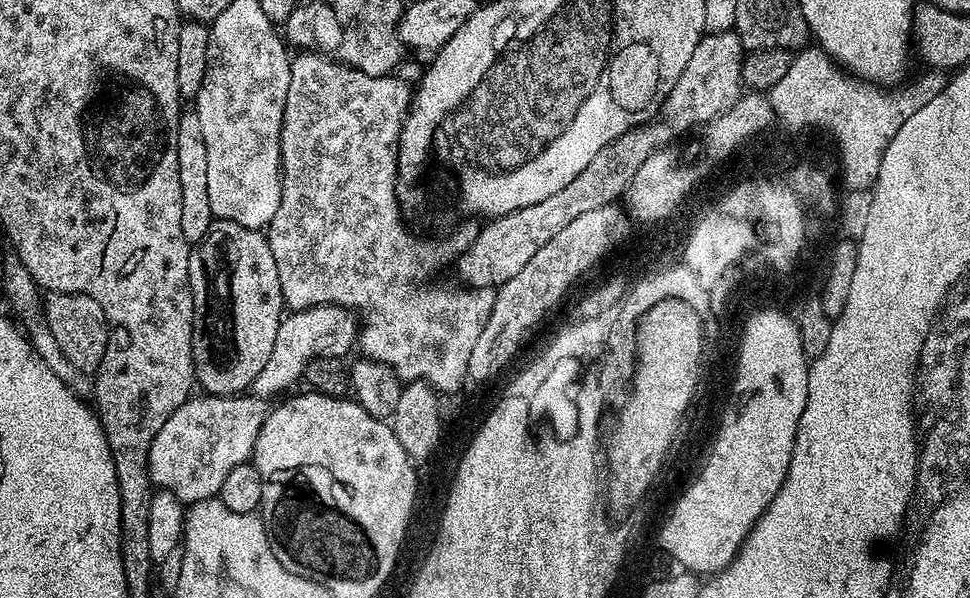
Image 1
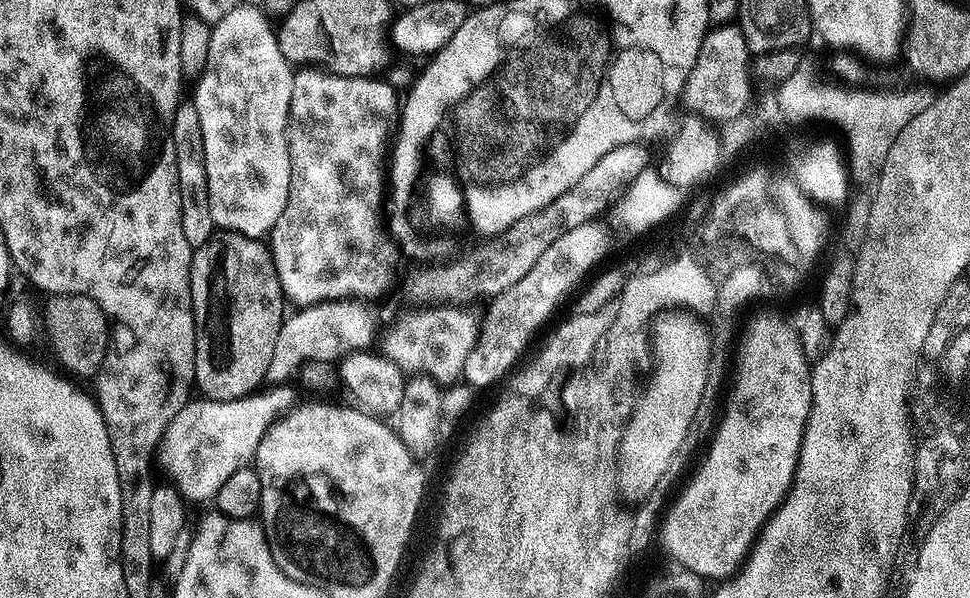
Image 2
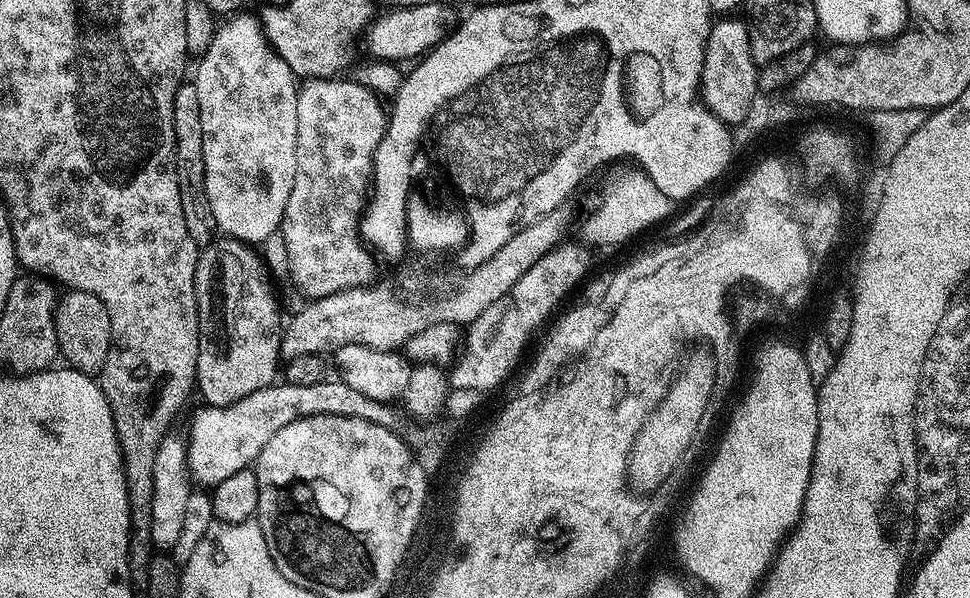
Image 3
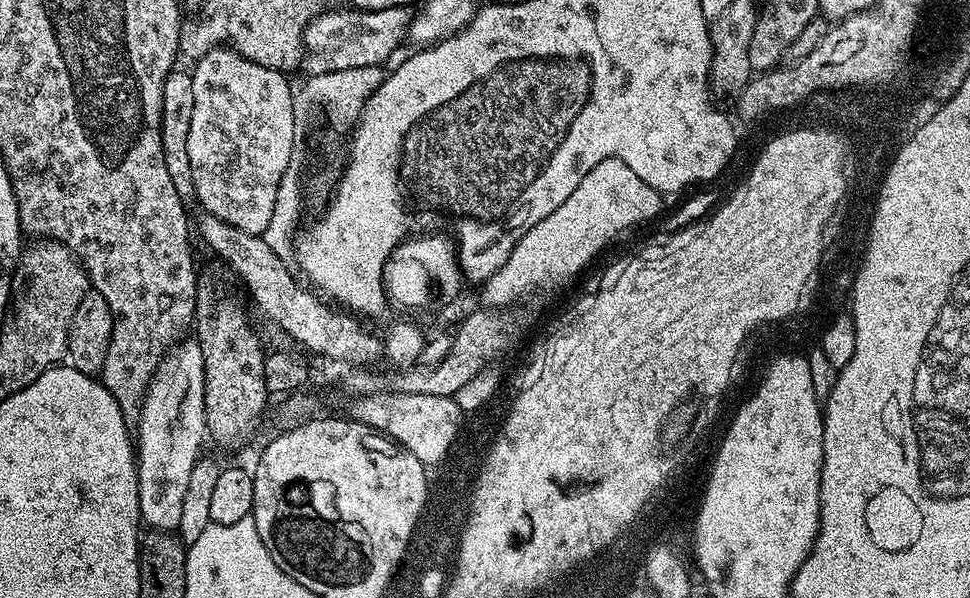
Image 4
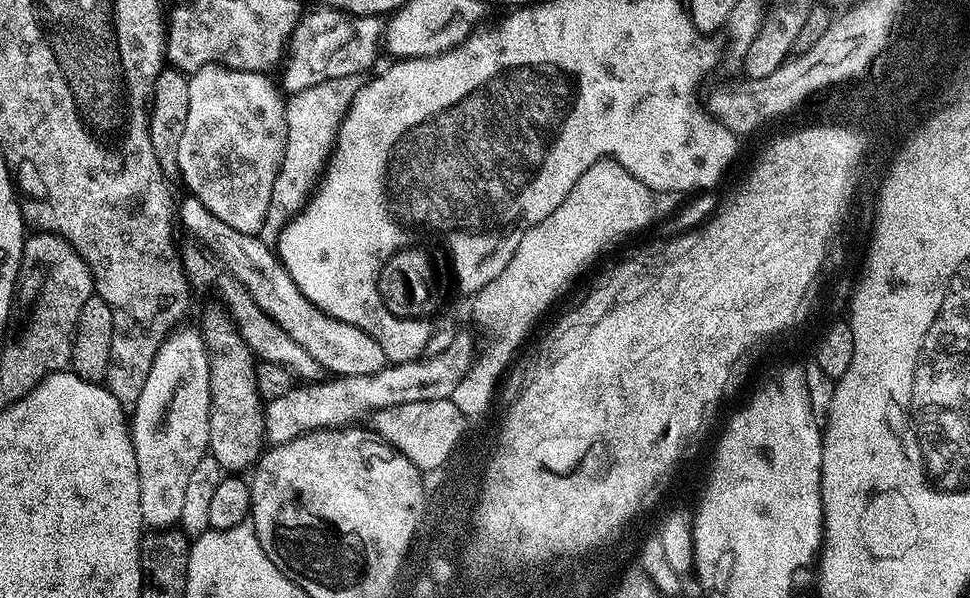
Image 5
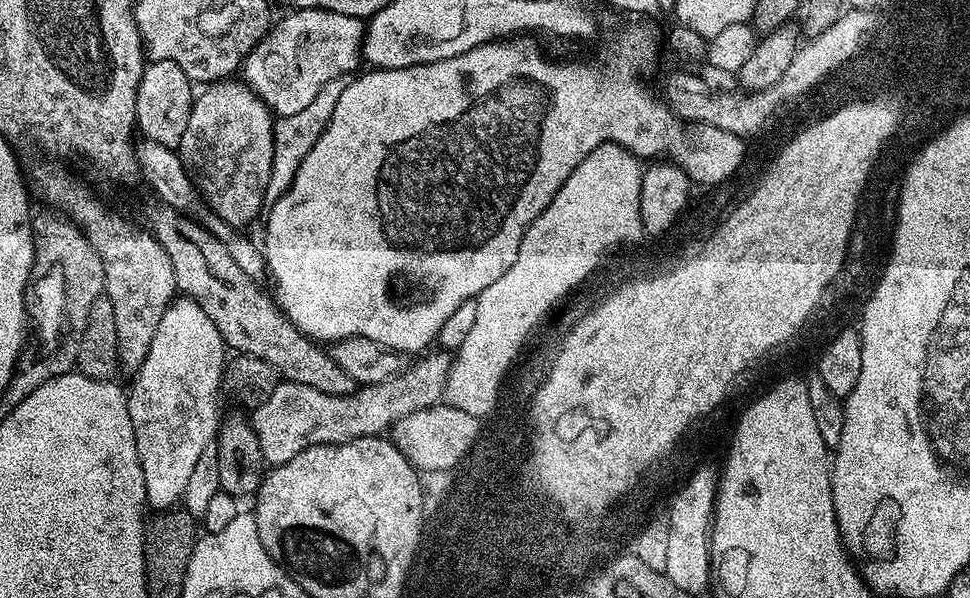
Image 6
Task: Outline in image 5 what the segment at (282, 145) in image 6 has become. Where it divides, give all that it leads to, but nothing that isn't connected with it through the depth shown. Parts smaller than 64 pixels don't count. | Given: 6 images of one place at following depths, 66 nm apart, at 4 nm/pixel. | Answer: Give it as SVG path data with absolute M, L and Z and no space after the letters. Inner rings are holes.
M346 75L343 78L327 79L318 86L289 97L284 114L286 140L283 158L278 176L274 180L271 202L267 206L267 217L263 220L262 230L258 233L264 245L274 248L280 240L281 230L307 204L307 199L335 147L337 132L347 108L357 96L361 83L359 77Z

